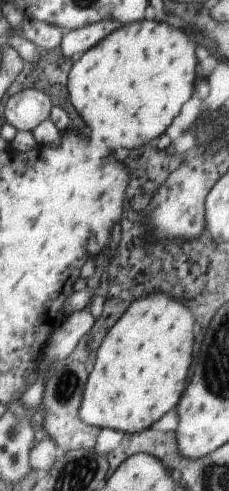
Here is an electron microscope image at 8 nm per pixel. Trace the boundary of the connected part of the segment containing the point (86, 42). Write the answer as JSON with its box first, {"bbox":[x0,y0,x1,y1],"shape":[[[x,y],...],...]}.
{"bbox":[61,20,121,61],"shape":[[[105,20],[84,28],[67,31],[62,39],[61,51],[65,57],[71,57],[77,61],[119,27],[121,27],[119,20]]]}

